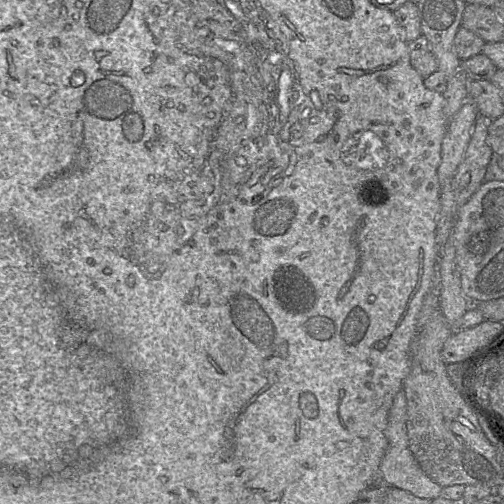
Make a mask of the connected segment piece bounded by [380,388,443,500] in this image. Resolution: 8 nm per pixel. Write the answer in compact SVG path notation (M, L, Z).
M401 388L394 397L388 414L388 424L386 428L388 447L380 464L381 483L405 490L422 499L434 500L441 496L443 488L424 473L413 456L408 443L406 420L407 400L406 394Z

